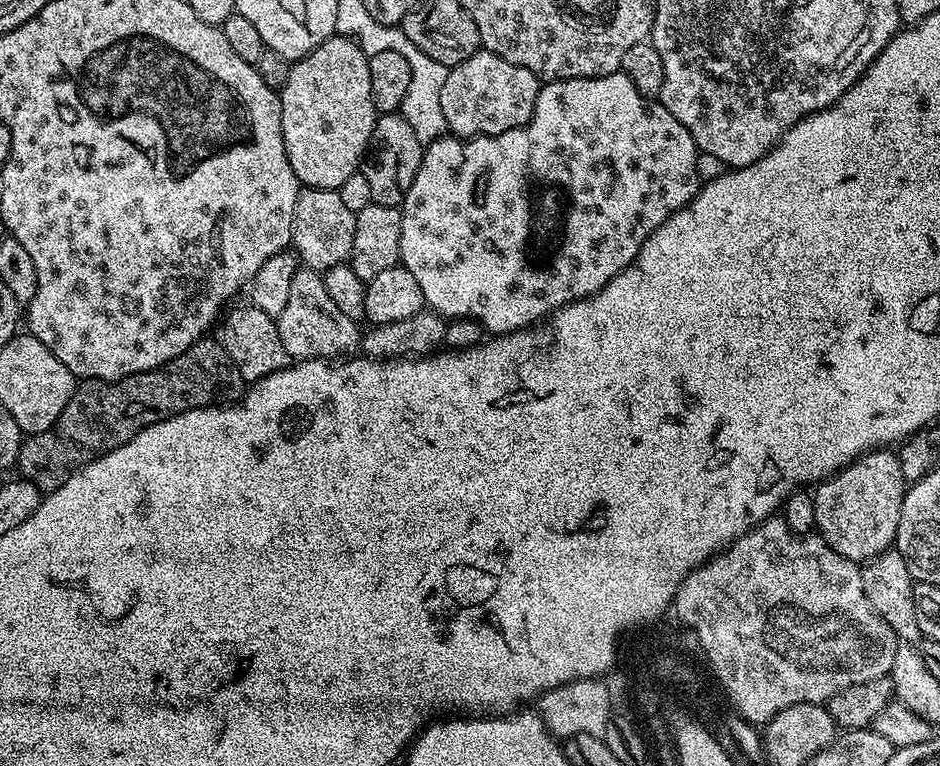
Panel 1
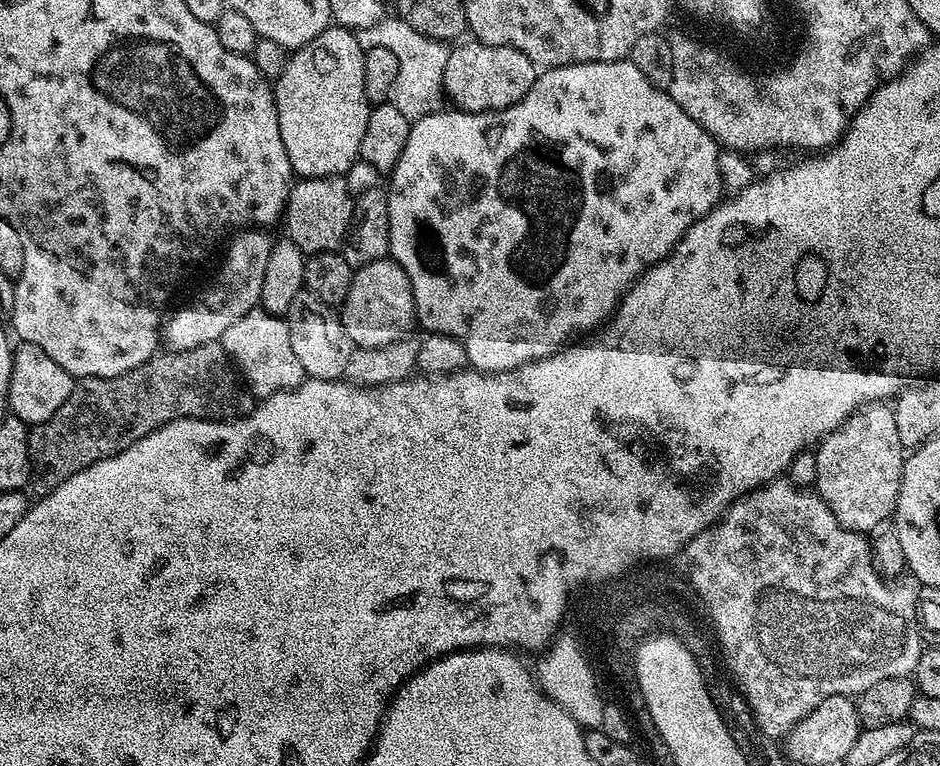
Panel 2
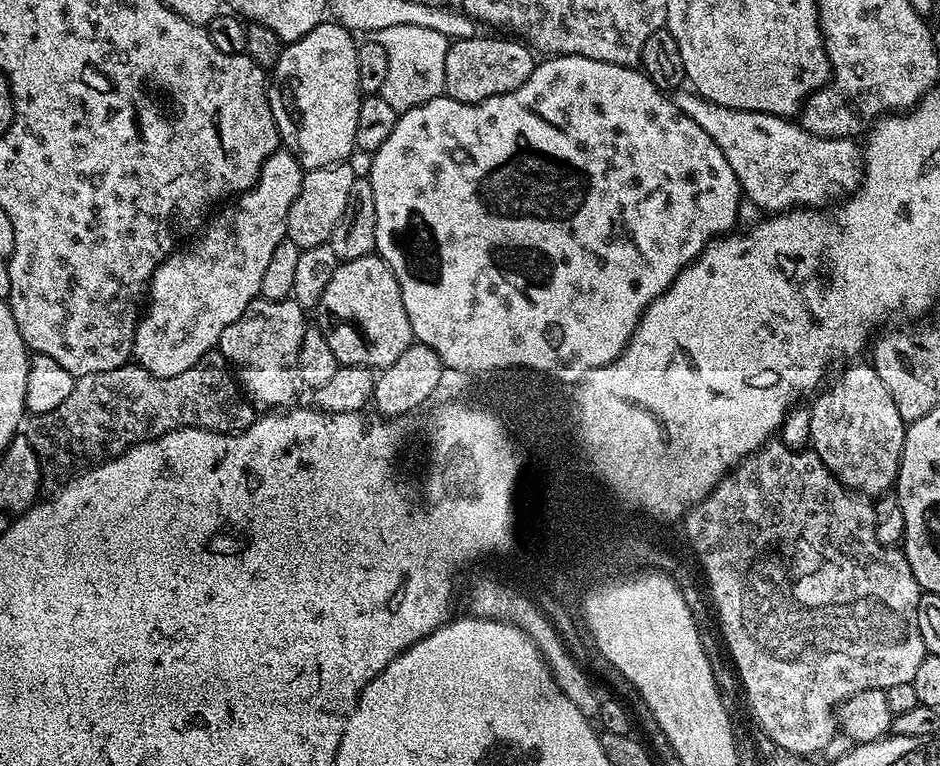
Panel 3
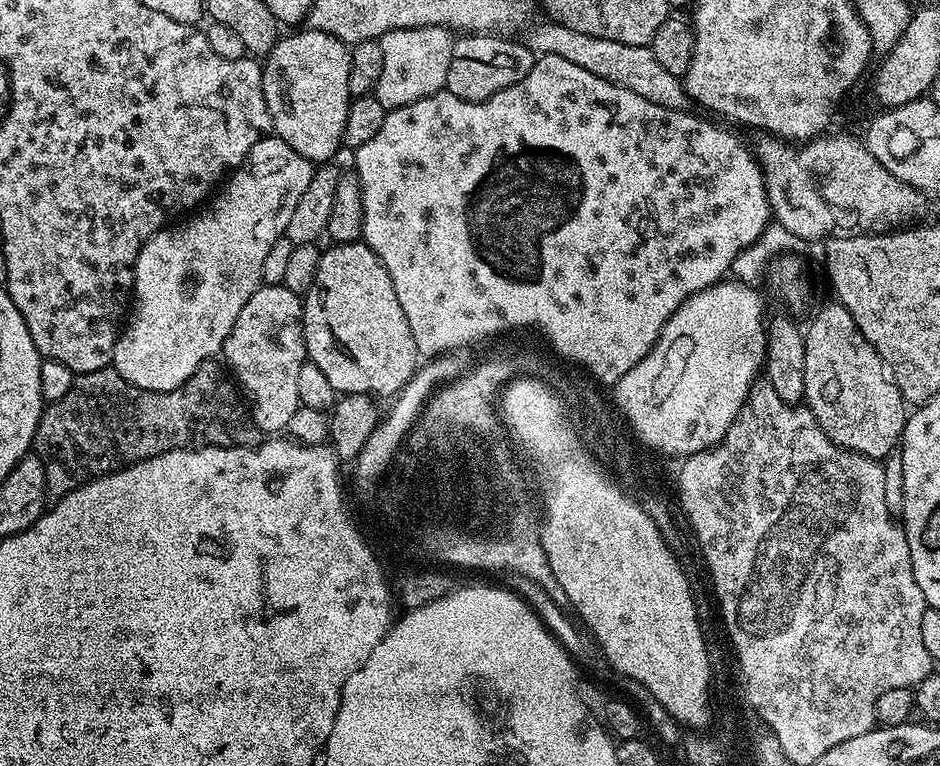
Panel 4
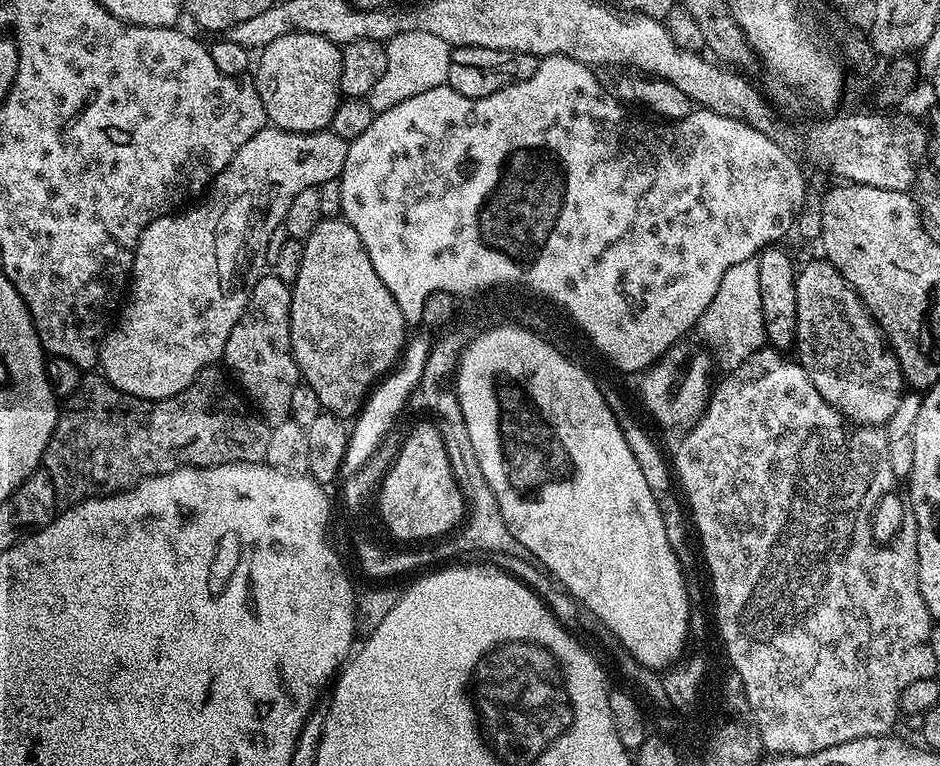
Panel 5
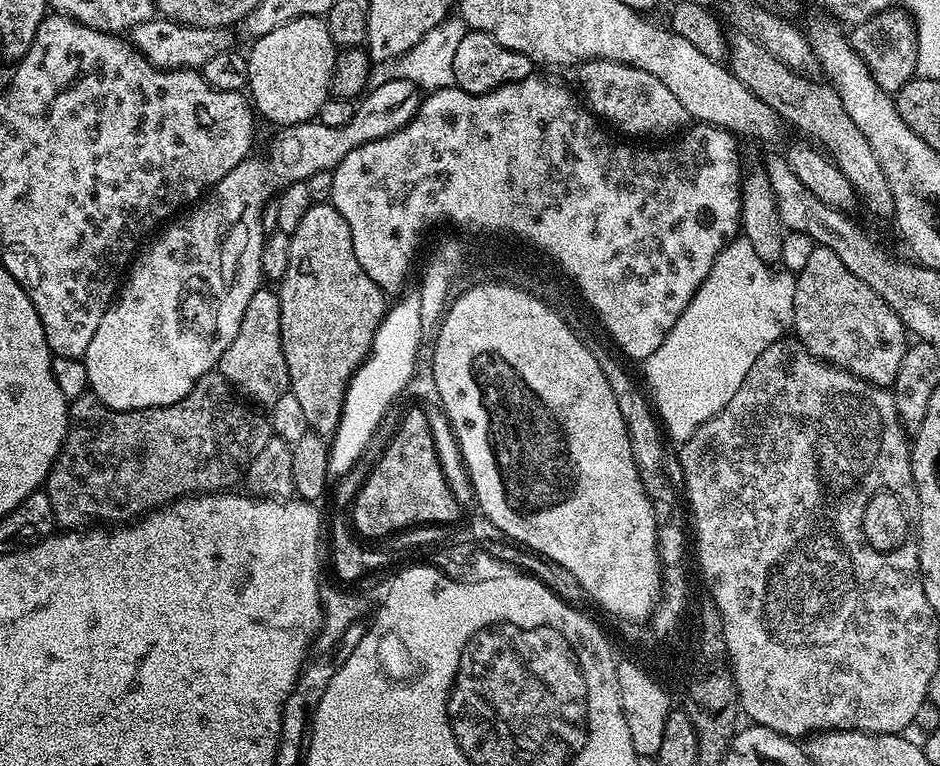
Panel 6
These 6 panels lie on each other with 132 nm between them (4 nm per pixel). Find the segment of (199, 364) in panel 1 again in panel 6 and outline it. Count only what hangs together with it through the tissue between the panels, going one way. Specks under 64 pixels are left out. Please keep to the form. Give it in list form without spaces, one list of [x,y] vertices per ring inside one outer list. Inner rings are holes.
[[[219,370],[198,378],[196,385],[182,399],[166,406],[120,412],[103,404],[97,396],[79,396],[71,401],[64,445],[52,463],[46,481],[50,506],[57,521],[65,520],[68,523],[65,525],[72,526],[75,520],[102,516],[106,520],[116,520],[112,522],[128,522],[182,496],[231,489],[235,485],[232,483],[247,473],[250,462],[258,458],[262,446],[274,436],[269,417],[259,416],[255,407],[247,406],[252,407],[237,395]]]

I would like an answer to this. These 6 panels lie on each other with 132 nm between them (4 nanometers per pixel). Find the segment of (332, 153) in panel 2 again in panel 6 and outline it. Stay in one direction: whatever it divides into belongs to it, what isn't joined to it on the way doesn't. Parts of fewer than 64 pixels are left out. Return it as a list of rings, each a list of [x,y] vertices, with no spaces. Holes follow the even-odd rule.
[[[300,16],[296,20],[290,20],[271,30],[265,36],[256,38],[252,45],[254,45],[252,52],[247,53],[247,91],[250,93],[255,111],[261,117],[264,115],[270,123],[276,124],[275,126],[306,124],[315,121],[320,115],[322,106],[330,99],[332,71],[338,51],[327,23],[320,16]]]

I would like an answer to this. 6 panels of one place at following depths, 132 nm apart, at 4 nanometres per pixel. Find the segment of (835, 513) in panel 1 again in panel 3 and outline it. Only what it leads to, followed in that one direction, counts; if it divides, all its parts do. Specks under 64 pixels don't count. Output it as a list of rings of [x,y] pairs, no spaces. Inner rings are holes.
[[[871,363],[852,368],[810,404],[810,448],[845,488],[877,498],[896,483],[904,449],[904,420]],[[824,392],[824,393],[823,393]],[[821,395],[821,396],[820,396]],[[820,396],[820,397],[819,397]]]

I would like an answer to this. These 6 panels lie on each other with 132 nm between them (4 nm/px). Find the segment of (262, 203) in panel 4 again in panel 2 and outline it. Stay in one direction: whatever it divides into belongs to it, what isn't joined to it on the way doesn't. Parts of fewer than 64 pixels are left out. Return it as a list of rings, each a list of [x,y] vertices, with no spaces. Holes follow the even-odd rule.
[[[244,230],[231,237],[227,245],[228,253],[220,264],[216,281],[193,304],[178,309],[176,313],[173,311],[170,319],[163,325],[162,336],[171,351],[185,352],[194,346],[219,341],[226,326],[238,322],[242,314],[259,305],[266,262],[274,243],[273,237],[268,235],[264,230]]]

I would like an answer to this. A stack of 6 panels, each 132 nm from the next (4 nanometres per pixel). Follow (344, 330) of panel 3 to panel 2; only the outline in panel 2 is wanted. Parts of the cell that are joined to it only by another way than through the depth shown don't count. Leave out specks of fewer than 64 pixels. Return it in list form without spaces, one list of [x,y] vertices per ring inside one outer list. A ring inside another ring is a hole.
[[[391,258],[355,269],[350,294],[346,294],[338,315],[355,347],[377,348],[391,340],[401,339],[407,333],[404,331],[414,324],[416,315],[416,303],[406,270],[402,270],[402,266]]]

